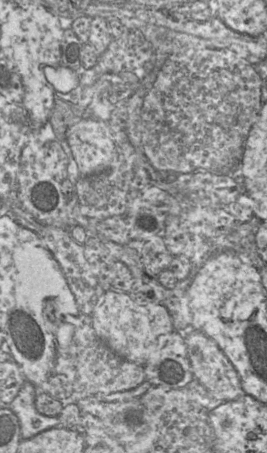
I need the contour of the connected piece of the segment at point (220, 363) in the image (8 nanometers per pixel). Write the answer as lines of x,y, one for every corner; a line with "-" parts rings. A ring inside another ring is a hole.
190,329
184,333
184,342
194,380
224,401
244,394
237,371
212,339

